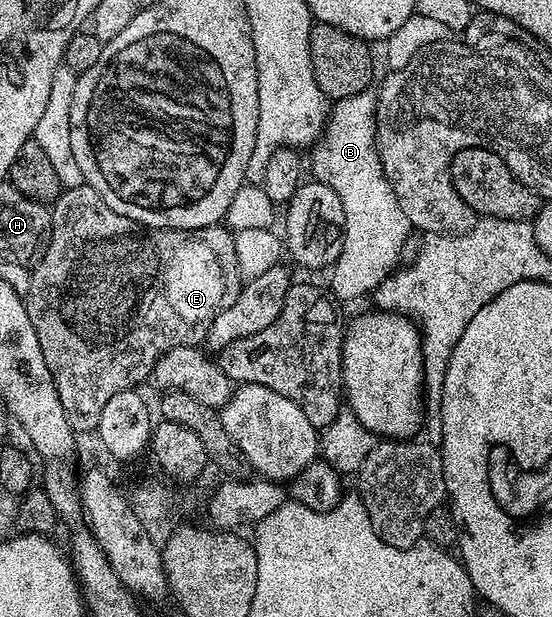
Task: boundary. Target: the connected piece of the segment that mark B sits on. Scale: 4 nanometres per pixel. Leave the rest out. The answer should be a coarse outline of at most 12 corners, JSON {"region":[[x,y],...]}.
{"region":[[375,98],[334,101],[309,156],[345,214],[336,301],[370,297],[413,232],[375,149]]}

